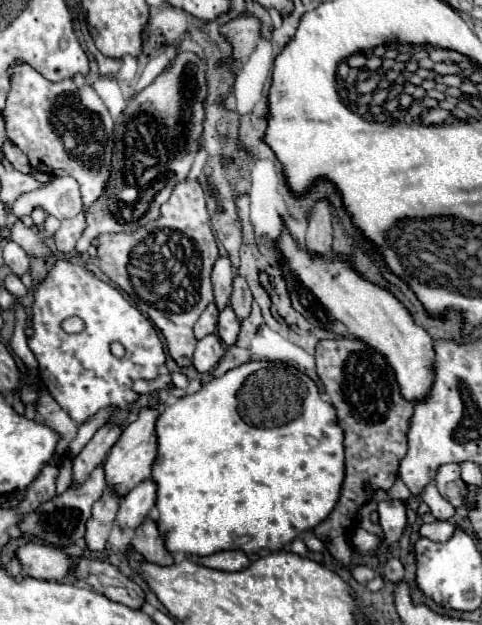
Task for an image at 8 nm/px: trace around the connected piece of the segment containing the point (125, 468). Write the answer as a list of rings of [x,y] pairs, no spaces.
[[[149,405],[143,407],[133,423],[129,423],[117,443],[111,447],[105,459],[105,475],[107,475],[107,485],[113,487],[119,493],[131,491],[137,483],[145,481],[151,475],[155,457],[157,457],[157,437],[155,437],[155,421],[159,417],[159,407]]]

